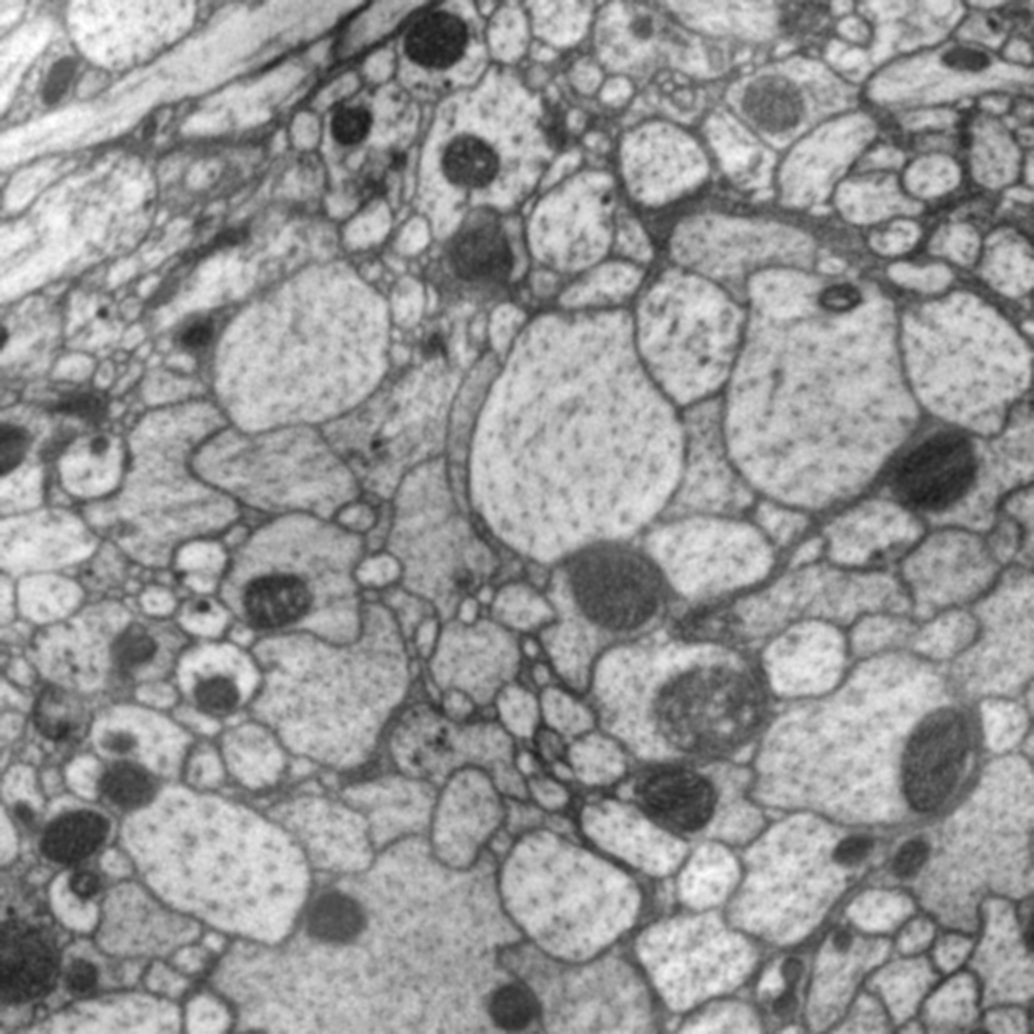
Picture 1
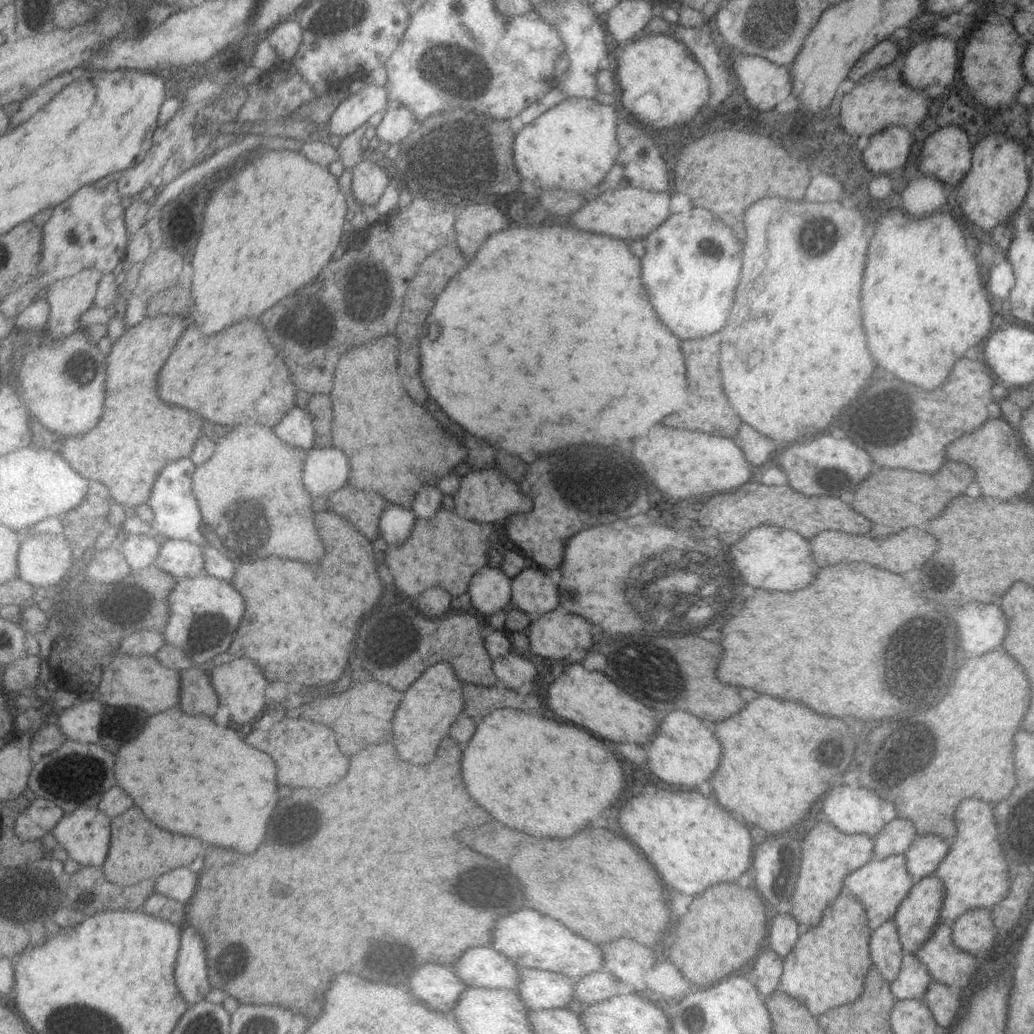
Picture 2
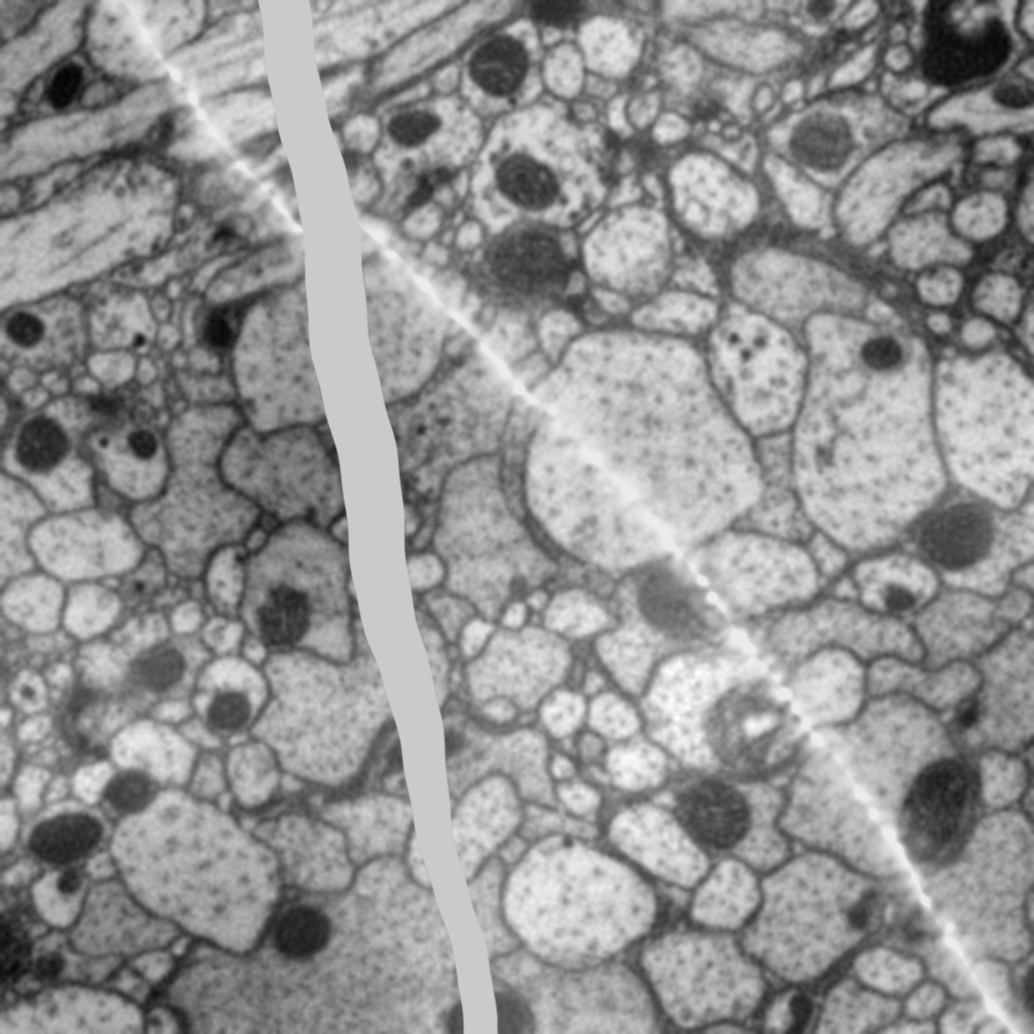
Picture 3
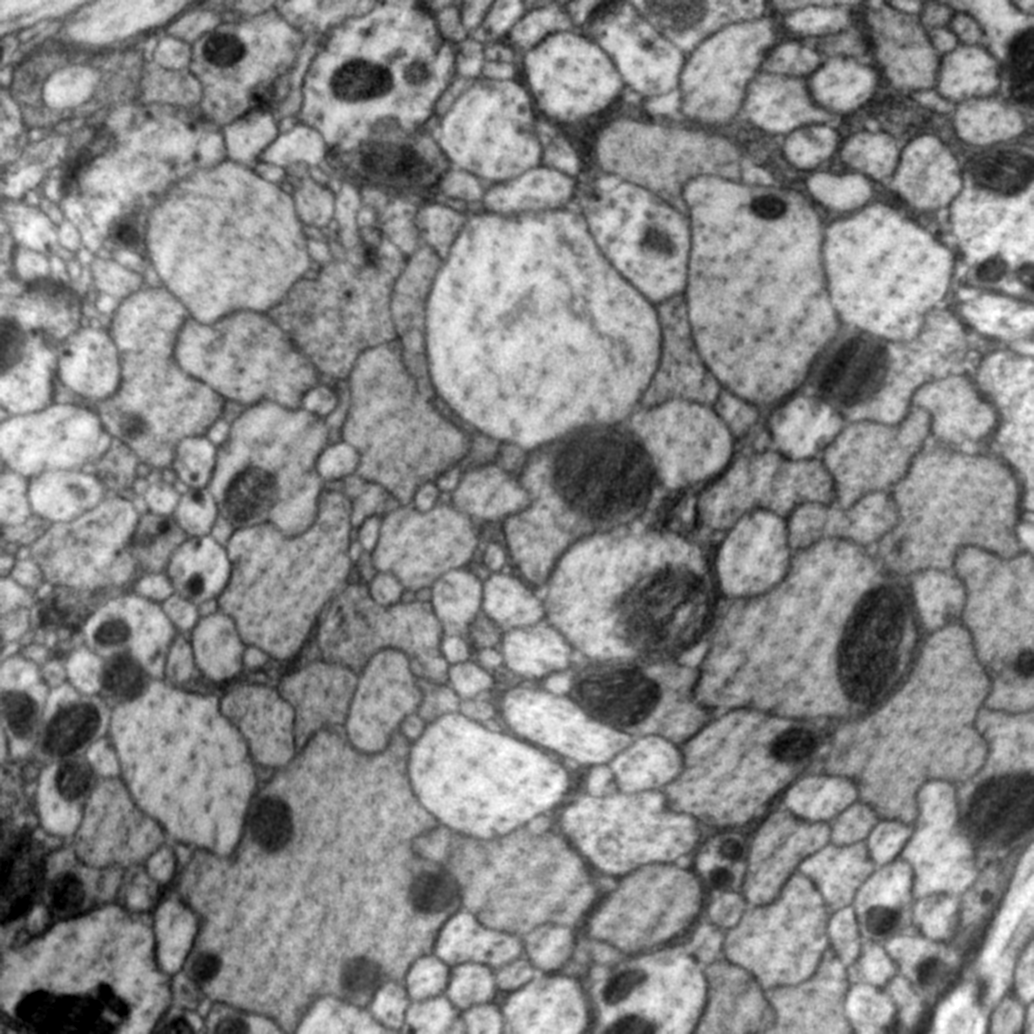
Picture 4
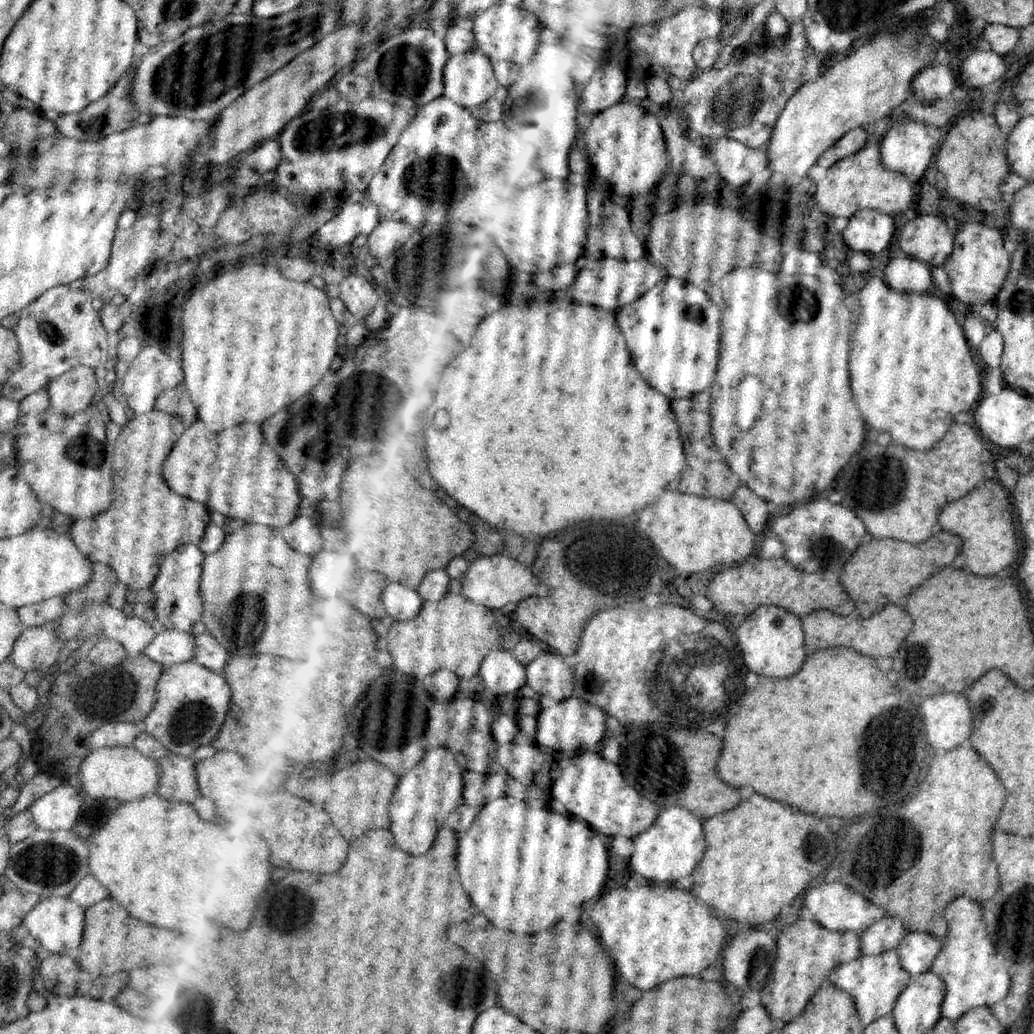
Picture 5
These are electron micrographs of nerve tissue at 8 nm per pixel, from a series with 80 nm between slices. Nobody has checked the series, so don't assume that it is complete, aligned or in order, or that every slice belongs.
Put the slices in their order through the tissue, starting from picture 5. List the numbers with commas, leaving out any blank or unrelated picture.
5, 2, 3, 1, 4

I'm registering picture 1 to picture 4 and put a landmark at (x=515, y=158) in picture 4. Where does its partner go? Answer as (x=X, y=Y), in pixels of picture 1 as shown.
(x=593, y=250)

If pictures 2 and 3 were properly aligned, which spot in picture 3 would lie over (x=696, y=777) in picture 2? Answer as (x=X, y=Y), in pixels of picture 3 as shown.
(x=721, y=921)

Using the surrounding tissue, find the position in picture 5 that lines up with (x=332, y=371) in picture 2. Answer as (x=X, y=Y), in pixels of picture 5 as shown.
(x=346, y=483)

